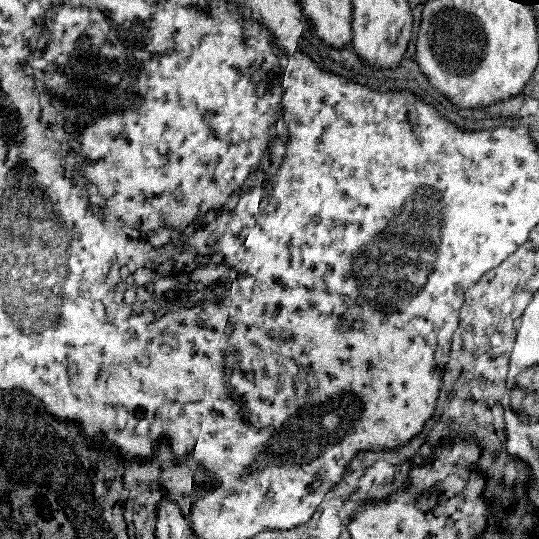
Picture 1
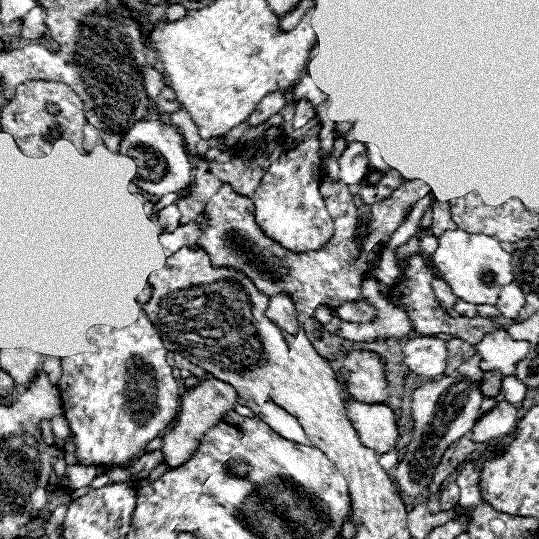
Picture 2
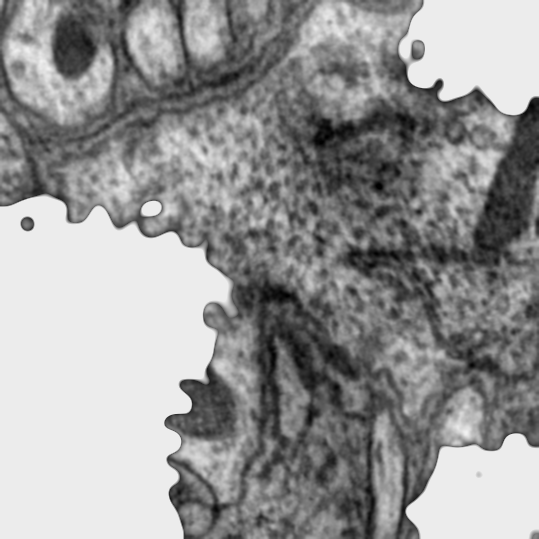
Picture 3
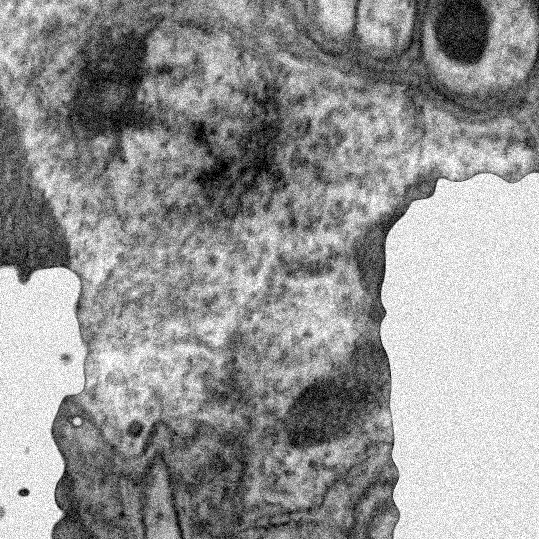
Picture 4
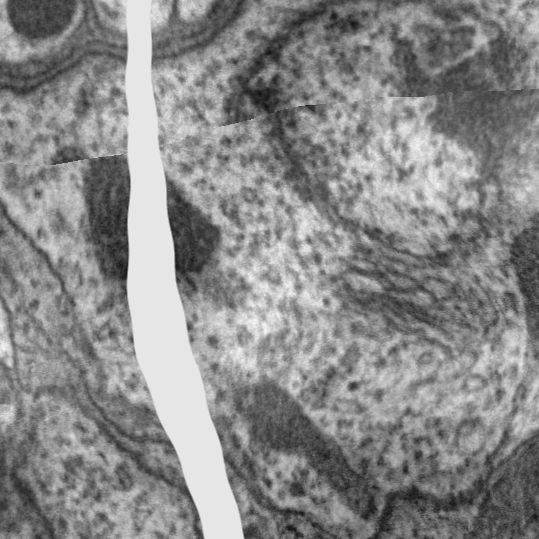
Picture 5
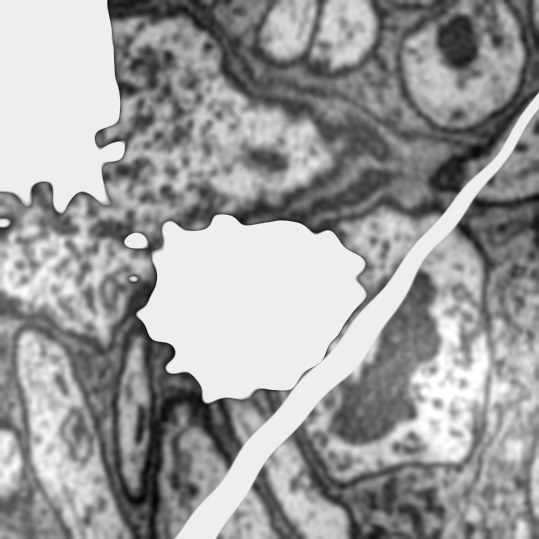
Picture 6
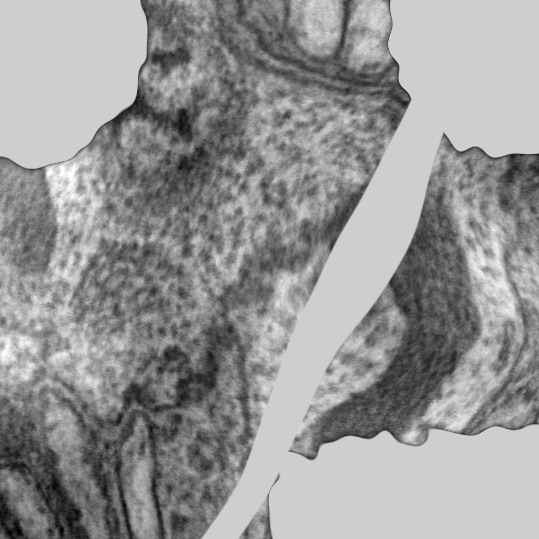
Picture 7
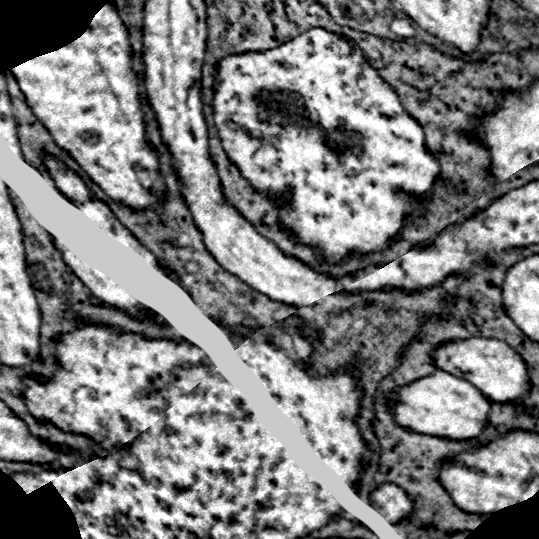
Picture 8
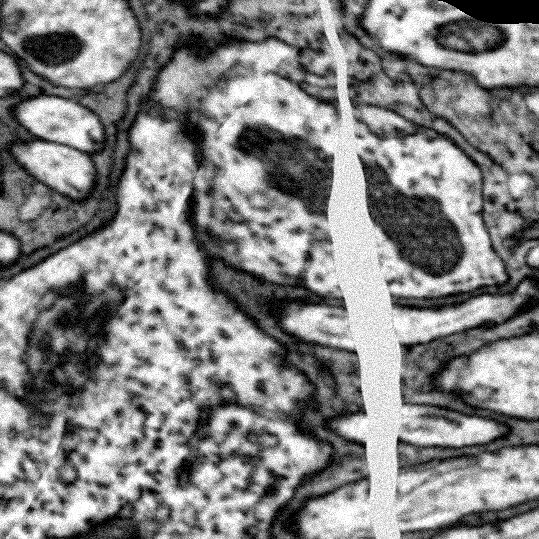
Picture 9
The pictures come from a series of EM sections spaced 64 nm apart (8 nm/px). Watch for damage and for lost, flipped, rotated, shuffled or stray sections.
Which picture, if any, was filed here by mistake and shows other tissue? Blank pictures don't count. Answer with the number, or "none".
2

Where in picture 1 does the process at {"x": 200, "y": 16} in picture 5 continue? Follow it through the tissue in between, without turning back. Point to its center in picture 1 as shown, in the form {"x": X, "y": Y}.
{"x": 323, "y": 1}

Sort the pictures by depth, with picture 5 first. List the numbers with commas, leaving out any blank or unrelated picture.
5, 1, 4, 7, 3, 9, 6, 8

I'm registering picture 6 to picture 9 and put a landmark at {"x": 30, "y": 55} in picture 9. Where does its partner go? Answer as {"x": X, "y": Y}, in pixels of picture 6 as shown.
{"x": 447, "y": 14}

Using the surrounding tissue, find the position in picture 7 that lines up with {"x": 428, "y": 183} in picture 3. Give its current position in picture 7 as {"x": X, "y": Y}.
{"x": 94, "y": 161}

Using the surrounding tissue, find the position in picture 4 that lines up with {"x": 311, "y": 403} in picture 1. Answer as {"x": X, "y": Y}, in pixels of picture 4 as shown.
{"x": 315, "y": 386}

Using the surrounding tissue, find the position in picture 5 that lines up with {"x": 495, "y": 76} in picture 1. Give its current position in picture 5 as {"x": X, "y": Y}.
{"x": 3, "y": 43}

